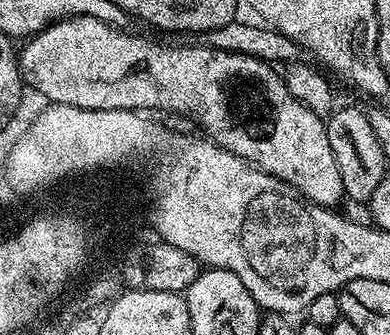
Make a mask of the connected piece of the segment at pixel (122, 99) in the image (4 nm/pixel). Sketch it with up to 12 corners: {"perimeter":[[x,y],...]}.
{"perimeter":[[92,16],[26,41],[51,104],[176,112],[335,208],[324,117],[268,61]]}

